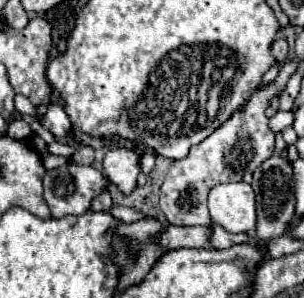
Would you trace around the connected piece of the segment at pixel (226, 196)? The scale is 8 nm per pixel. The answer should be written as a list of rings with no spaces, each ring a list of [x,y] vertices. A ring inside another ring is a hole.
[[[221,183],[209,191],[211,219],[231,233],[253,233],[255,229],[255,193],[251,185]]]

